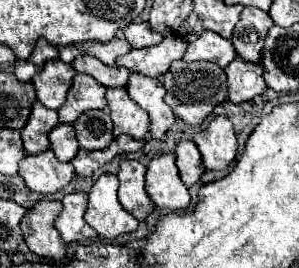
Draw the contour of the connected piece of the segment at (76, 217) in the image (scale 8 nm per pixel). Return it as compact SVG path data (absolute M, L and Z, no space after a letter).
M85 192L67 194L61 200L61 204L63 204L63 210L55 218L53 226L59 230L61 238L67 244L69 242L89 242L89 240L97 238L97 232L91 226L87 226L87 222L83 220L83 214L87 208L87 194Z

